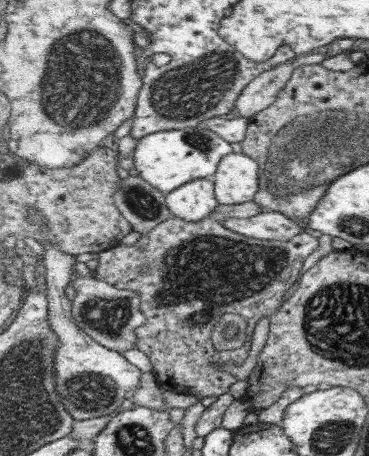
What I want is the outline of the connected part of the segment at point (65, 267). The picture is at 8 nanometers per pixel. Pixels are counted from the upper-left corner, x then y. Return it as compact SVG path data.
M47 242L43 247L47 287L45 295L50 304L50 323L57 338L61 338L56 357L57 392L60 393L65 408L76 420L111 416L121 409L125 398L139 387L143 372L137 365L129 363L125 355L101 345L76 325L76 319L72 315L72 302L65 291L76 277L77 259L72 253L65 253L57 244Z

